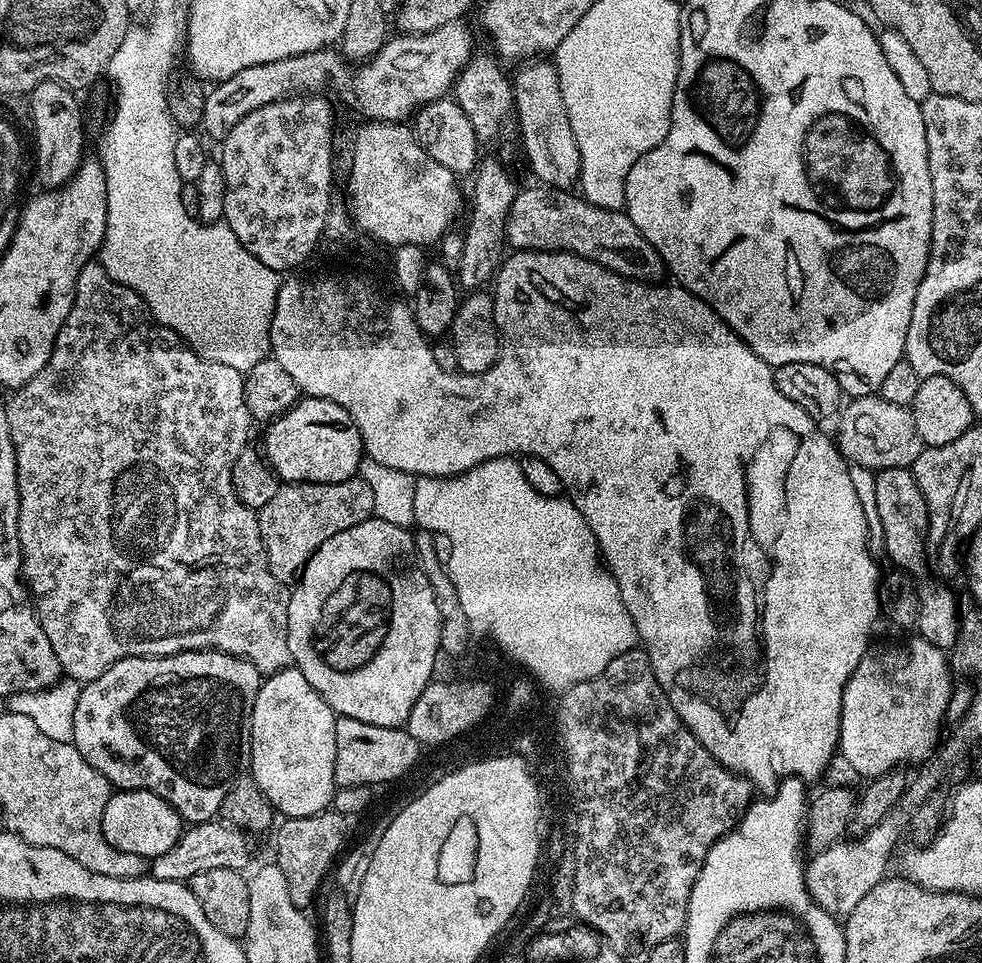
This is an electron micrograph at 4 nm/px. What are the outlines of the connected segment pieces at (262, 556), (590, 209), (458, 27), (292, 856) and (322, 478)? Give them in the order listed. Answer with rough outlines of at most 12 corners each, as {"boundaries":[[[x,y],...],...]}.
{"boundaries":[[[103,264],[7,397],[61,673],[292,664],[245,373]],[[560,186],[524,187],[515,251],[573,252],[654,284],[664,260],[623,210]],[[457,22],[393,35],[355,66],[326,48],[208,92],[222,142],[246,114],[325,90],[369,121],[445,99],[474,55]],[[335,810],[285,819],[274,863],[294,906],[312,899],[345,847]],[[301,398],[267,425],[262,455],[281,481],[353,479],[365,459],[338,406]]]}

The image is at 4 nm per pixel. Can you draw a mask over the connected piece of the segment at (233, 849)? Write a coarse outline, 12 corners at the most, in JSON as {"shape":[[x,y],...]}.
{"shape":[[219,819],[193,824],[150,875],[191,882],[202,870],[247,869],[249,833]]}

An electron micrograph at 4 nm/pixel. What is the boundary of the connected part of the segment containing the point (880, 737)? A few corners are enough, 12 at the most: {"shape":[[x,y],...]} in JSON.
{"shape":[[919,636],[868,649],[838,752],[862,778],[925,763],[954,687]]}

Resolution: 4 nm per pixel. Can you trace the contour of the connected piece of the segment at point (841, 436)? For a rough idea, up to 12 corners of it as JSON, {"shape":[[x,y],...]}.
{"shape":[[849,399],[834,439],[849,465],[911,469],[925,448],[908,408]]}

